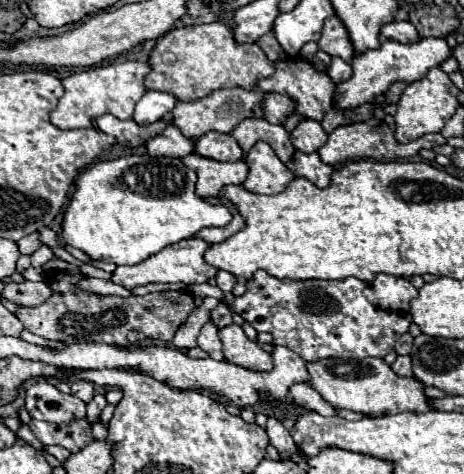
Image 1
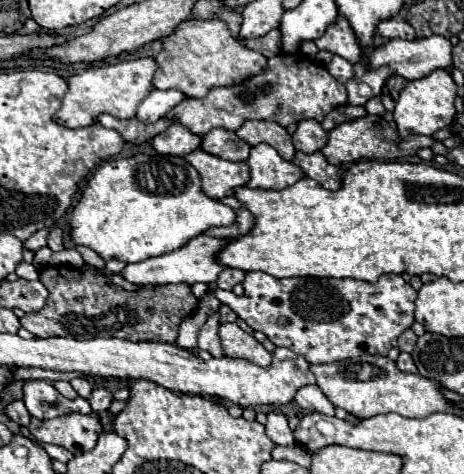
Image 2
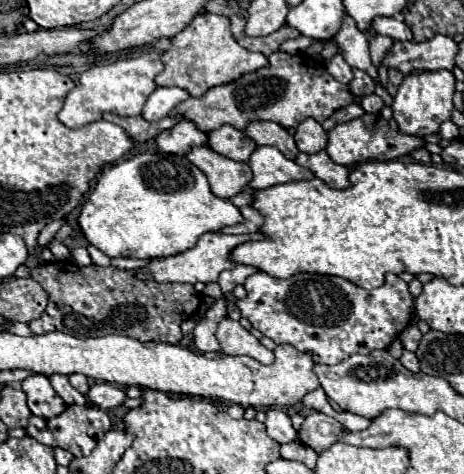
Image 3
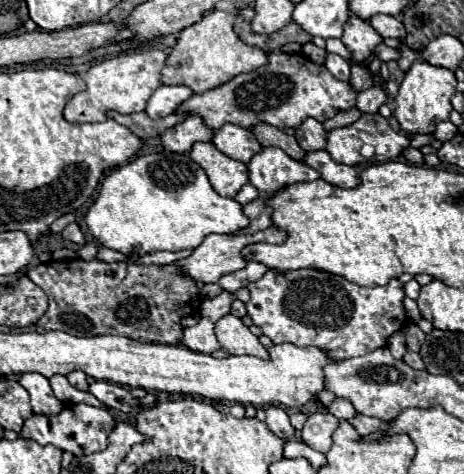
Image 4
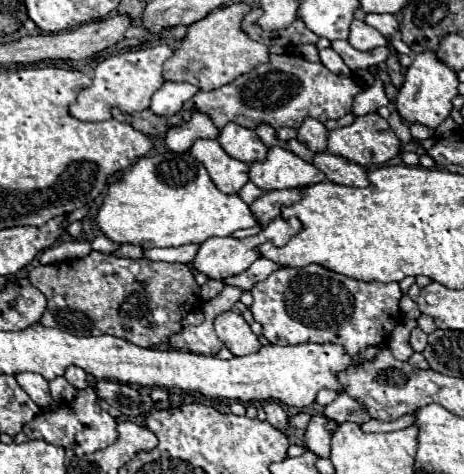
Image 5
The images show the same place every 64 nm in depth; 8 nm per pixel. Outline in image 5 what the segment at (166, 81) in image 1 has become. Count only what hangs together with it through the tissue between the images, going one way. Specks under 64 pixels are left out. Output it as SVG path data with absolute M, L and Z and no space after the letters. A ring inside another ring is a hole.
M246 4L218 8L210 12L206 18L188 26L188 32L182 38L180 48L176 48L174 54L164 62L164 80L188 82L200 90L214 90L268 62L268 48L256 44L254 40L248 40L248 36L240 32L240 16L244 16L248 8L250 6Z

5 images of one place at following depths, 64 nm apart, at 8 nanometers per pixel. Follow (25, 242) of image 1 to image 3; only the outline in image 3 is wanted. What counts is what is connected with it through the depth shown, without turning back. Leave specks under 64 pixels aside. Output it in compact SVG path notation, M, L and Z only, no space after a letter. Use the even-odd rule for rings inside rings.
M56 220L56 222L52 222L52 224L46 224L42 230L40 230L40 234L38 234L38 246L48 246L48 242L52 240L52 236L56 234L56 230L60 228L64 224L64 220Z

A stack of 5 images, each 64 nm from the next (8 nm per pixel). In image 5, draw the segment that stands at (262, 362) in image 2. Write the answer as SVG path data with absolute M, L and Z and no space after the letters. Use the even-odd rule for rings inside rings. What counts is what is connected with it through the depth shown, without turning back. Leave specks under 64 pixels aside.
M224 312L216 318L214 322L216 336L224 342L224 346L234 354L234 356L246 356L254 354L262 348L254 332L250 330L248 322L242 318L238 312Z

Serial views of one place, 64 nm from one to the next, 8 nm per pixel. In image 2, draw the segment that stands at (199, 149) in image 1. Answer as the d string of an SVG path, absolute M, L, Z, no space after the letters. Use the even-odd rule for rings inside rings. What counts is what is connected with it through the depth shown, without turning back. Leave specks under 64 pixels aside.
M210 130L208 134L202 136L202 144L200 148L212 156L230 160L230 162L242 162L248 158L250 146L244 144L244 140L238 140L234 132L230 130Z

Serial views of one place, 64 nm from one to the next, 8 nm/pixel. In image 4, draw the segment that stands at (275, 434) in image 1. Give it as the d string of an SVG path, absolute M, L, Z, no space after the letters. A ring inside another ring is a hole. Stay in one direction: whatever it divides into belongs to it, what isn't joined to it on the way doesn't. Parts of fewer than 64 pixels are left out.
M278 406L266 408L266 424L268 424L270 432L276 434L280 440L290 440L296 434L296 430L292 428L292 424L288 420L288 414Z

